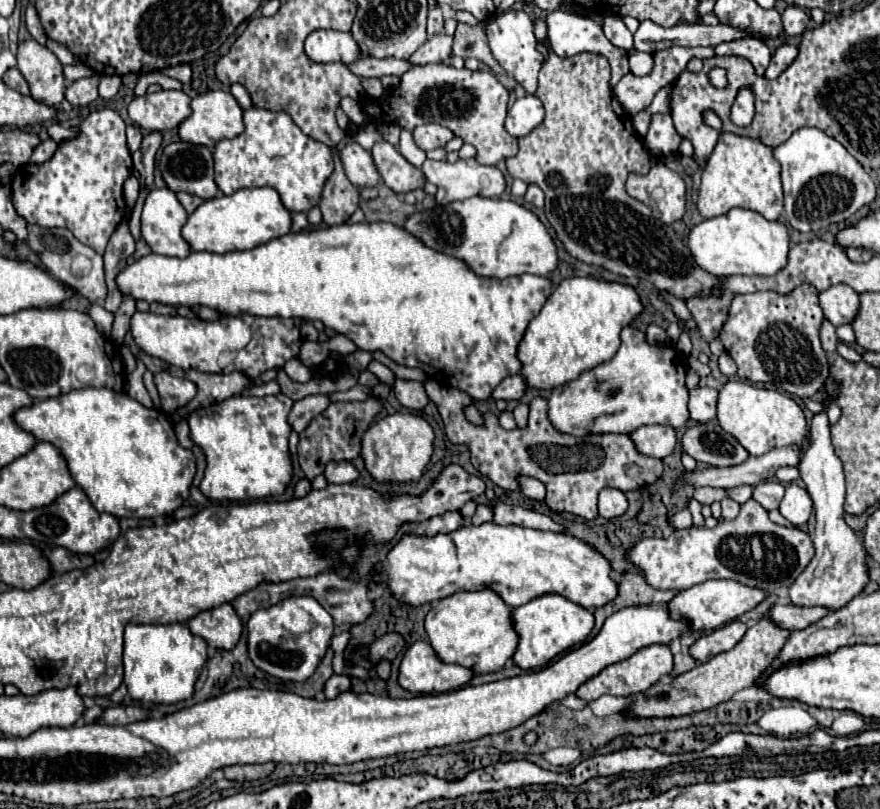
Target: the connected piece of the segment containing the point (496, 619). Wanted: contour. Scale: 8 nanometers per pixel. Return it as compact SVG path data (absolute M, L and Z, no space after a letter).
M460 591L432 605L424 619L424 629L432 649L444 663L472 669L476 675L494 673L514 655L518 635L510 623L510 607L492 591Z

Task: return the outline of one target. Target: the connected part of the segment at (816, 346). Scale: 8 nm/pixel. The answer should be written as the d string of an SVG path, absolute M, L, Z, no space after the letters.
M806 283L788 295L774 291L736 295L730 305L728 321L720 331L720 341L726 353L736 361L740 379L774 383L792 395L812 397L824 387L830 367L818 339L822 321L824 315L818 305L818 291Z

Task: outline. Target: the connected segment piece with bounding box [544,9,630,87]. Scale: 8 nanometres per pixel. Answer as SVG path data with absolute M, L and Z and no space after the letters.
M552 11L544 17L546 21L546 27L548 27L548 41L554 49L556 55L560 57L572 57L576 53L598 53L598 55L604 55L612 67L612 87L626 75L630 73L628 69L628 53L624 49L618 49L618 47L612 47L612 43L608 43L608 39L604 37L604 31L600 25L596 25L592 19L588 17L582 17L582 15L576 15L576 13L568 13L568 11Z

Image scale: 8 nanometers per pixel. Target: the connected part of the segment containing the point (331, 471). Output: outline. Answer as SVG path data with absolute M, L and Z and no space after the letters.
M340 461L340 463L328 463L324 467L324 477L328 483L352 483L358 479L358 471L348 463L348 461Z

